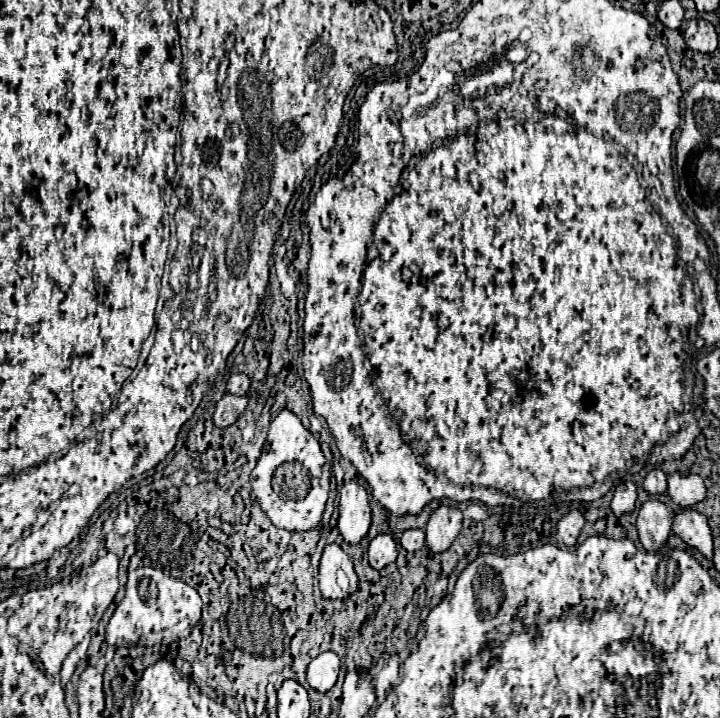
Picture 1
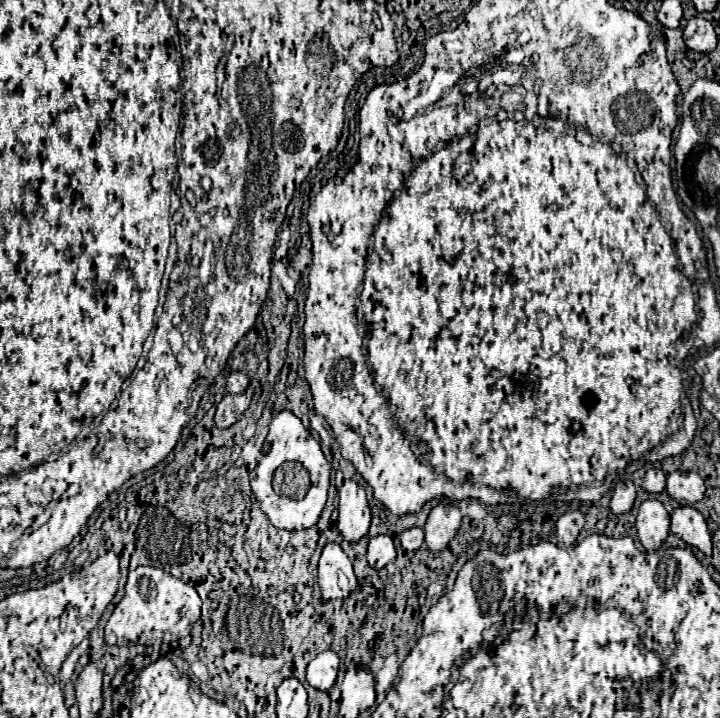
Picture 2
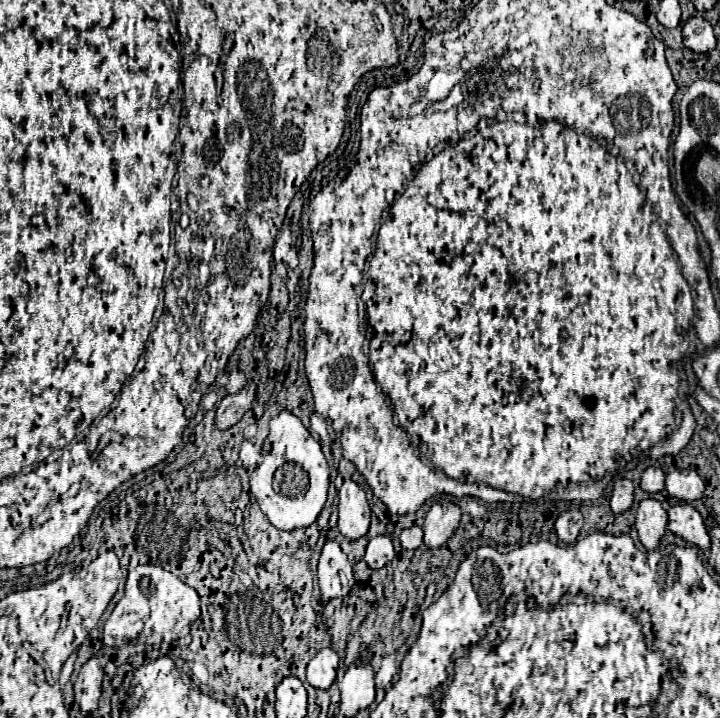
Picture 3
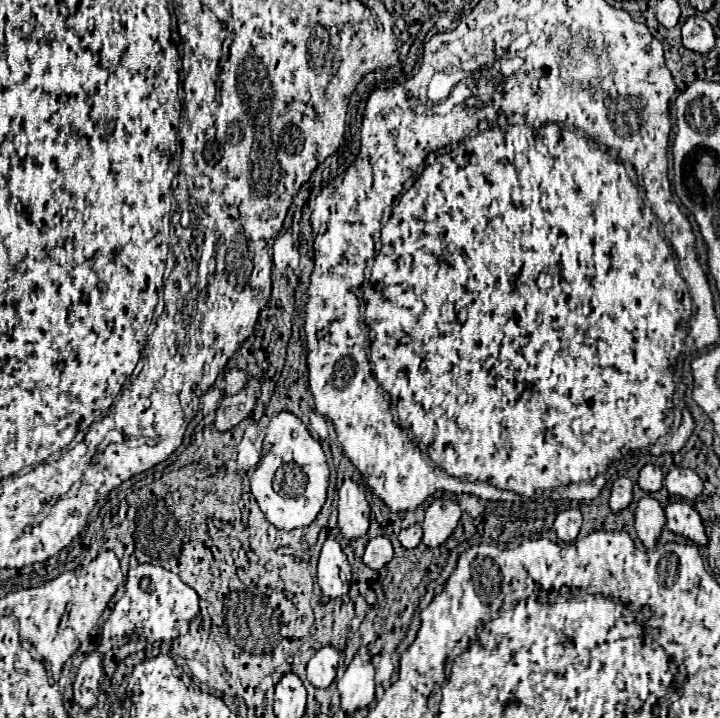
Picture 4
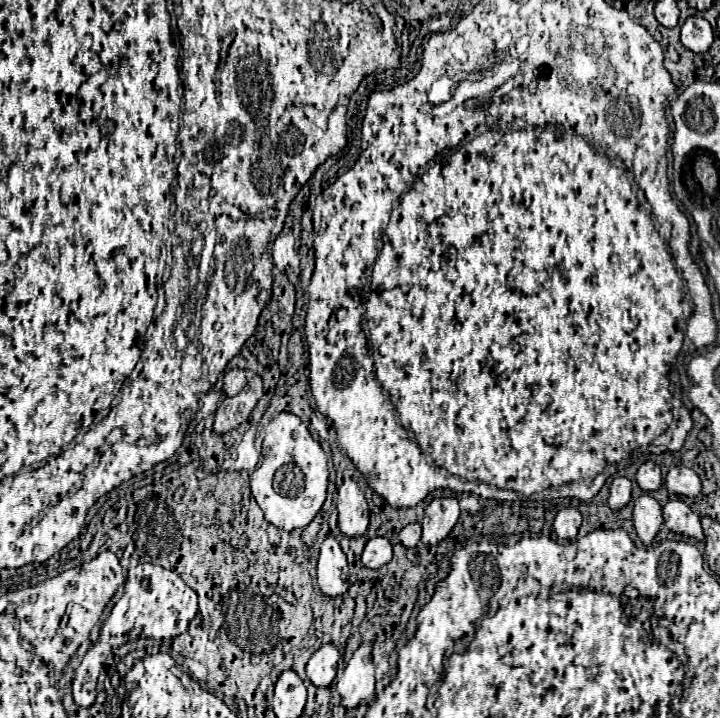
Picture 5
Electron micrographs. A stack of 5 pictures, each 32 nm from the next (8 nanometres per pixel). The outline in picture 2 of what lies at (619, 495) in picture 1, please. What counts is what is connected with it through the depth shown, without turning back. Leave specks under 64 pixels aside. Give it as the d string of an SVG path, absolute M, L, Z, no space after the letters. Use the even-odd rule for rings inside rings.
M622 480L614 486L614 494L612 494L612 500L610 500L610 508L614 514L624 514L624 512L630 512L632 510L632 504L634 504L634 498L636 498L636 488L630 480Z

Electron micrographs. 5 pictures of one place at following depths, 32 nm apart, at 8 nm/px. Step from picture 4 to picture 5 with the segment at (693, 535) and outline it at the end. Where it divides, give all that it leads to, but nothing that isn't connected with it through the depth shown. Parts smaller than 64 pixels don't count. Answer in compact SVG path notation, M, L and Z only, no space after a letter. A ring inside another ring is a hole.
M674 498L674 500L666 502L662 506L662 516L664 516L664 524L672 532L680 532L680 534L692 536L696 540L704 538L702 536L702 526L700 526L700 516L694 514L684 500Z

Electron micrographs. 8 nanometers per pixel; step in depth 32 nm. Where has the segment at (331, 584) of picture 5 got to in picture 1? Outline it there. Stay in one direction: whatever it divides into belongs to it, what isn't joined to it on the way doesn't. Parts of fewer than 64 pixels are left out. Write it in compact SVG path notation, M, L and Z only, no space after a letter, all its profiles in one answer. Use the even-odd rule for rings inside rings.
M328 544L324 548L320 558L318 582L322 596L332 600L344 600L358 590L358 576L352 568L352 562L338 544Z

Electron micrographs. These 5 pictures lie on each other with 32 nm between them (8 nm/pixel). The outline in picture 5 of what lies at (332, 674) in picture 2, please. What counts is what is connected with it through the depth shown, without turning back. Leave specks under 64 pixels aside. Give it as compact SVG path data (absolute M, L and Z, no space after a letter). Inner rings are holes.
M334 644L320 646L306 664L306 676L314 686L328 686L336 676L340 652Z

